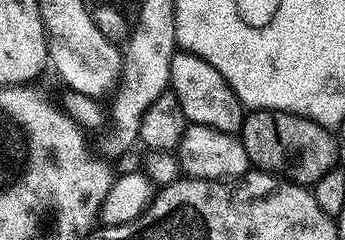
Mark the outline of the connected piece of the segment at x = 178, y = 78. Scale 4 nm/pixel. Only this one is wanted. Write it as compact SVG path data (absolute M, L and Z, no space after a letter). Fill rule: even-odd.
M177 51L170 62L168 82L170 91L178 98L178 106L182 106L185 121L210 126L214 130L239 133L244 124L245 106L238 94L234 94L230 82L226 82L226 78L222 78L222 74L218 74L218 70L210 66L210 62L198 58L192 52Z

